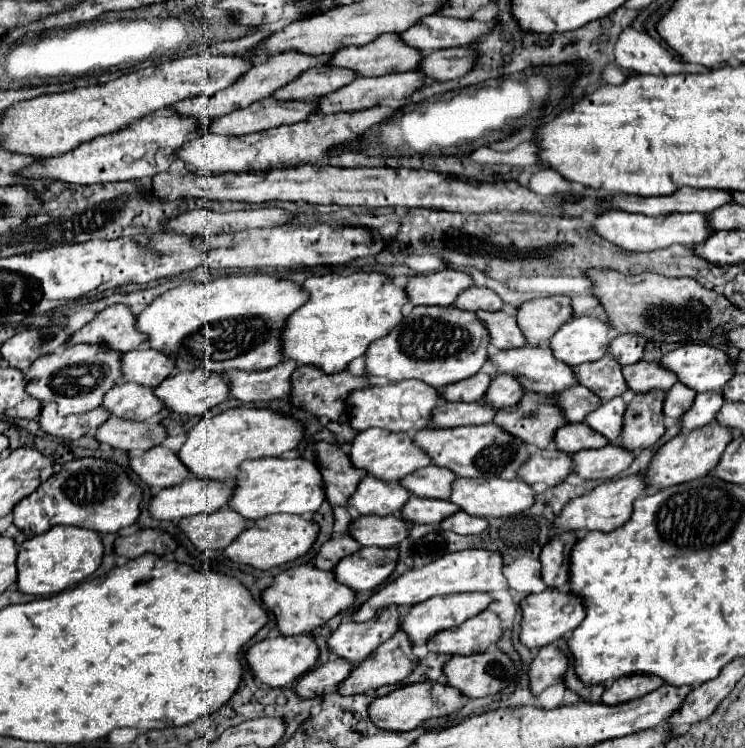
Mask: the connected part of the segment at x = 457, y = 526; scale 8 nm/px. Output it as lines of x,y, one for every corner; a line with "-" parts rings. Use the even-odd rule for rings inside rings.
457,511
451,517
447,517
447,519
441,521
441,527
445,531
453,531
457,535
479,535
479,533
485,531
487,525
489,525
487,519
467,515
465,511

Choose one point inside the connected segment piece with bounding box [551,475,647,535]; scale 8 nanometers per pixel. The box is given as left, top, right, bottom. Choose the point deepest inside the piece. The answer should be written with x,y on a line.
609,505

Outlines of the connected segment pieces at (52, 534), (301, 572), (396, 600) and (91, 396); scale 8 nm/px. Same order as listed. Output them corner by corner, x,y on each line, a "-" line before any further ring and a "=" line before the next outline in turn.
57,525
43,535
31,537
21,543
17,555
17,581
15,587
27,595
55,595
61,593
83,579
87,579
99,565
103,557
103,545
95,531
83,527
=
299,565
281,571
261,593
261,601
275,615
281,635
307,635
315,627
327,623
339,611
349,609
355,601
355,593
349,587
337,583
331,571
321,571
313,565
=
465,549
457,553
449,553
445,557
439,557
437,561
419,567
409,569
401,577
397,577
391,583
381,585
361,607
357,607
351,615
353,621
369,621
373,615
377,615
379,609
385,609
389,605
417,605
423,603
435,595
451,595
451,593
465,593
465,591
499,591
507,589
507,581
503,577
503,559
497,551
485,551
485,549
=
71,345
61,351
55,351
51,355
39,357
29,371
25,371
25,391
35,397
41,403
57,403
61,415
73,415
73,413
85,413
101,405
105,393
117,385
121,379
121,353
109,349
107,345

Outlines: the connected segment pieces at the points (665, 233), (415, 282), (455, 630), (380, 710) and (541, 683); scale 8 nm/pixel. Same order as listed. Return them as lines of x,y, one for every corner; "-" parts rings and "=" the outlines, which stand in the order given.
609,211
603,213
601,217
595,217
591,229
627,251
655,251
655,249
671,247
675,243
691,247
705,241
713,233
707,215
703,213
687,213
687,215
671,213
667,217
647,217
639,213
627,213
627,211
=
443,269
427,275
413,275
405,285
411,305
453,305
455,297
471,287
473,281
467,273
=
483,611
463,625
445,629
433,635
427,641
431,653
449,653
449,655
471,655
485,653
501,637
503,625
493,611
=
423,681
423,683
403,685
383,697
375,697
369,705
369,719
379,729
385,729
385,731
411,731
431,717
443,717
461,707
463,707
463,695
457,689
441,683
=
541,647
529,665
529,689
533,695
539,695
543,689
561,683
567,671
567,657
555,647

